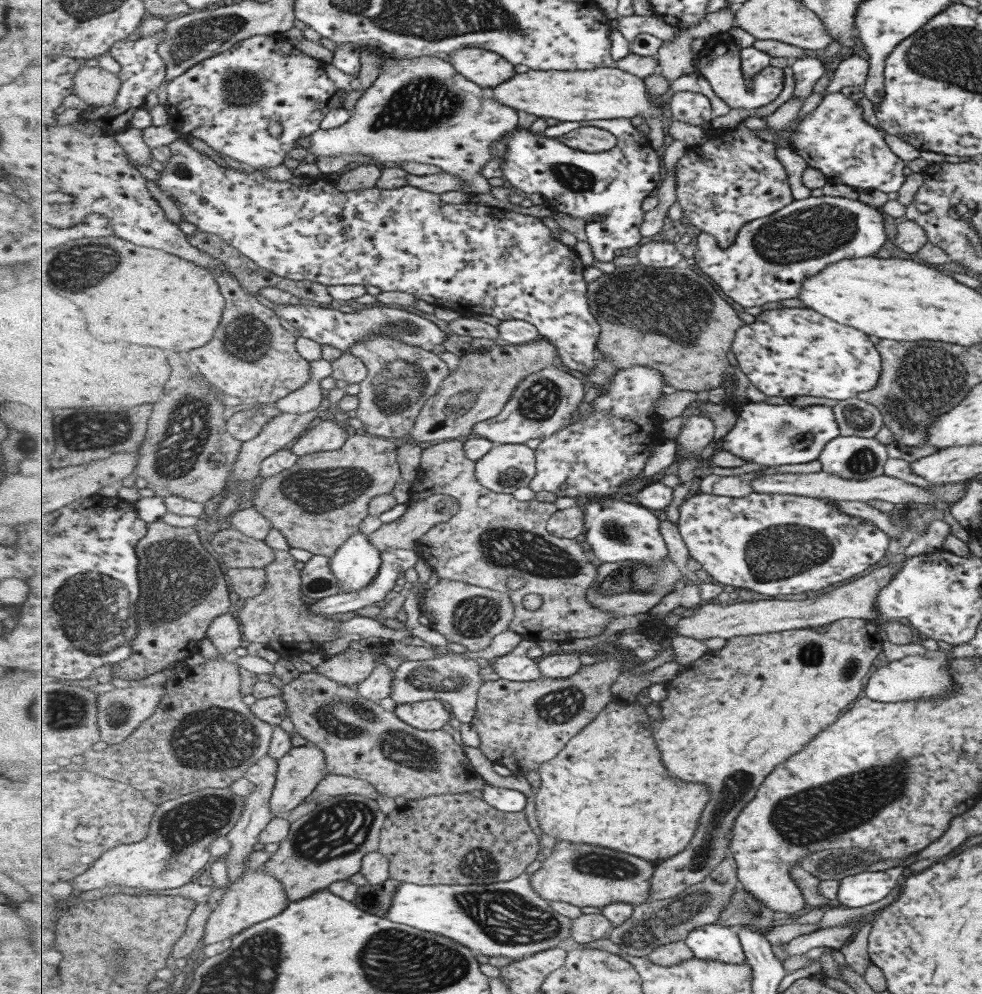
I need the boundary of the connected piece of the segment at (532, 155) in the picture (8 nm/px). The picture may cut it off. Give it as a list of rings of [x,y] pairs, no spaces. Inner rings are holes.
[[[629,118],[611,120],[583,120],[581,122],[559,122],[547,127],[543,134],[533,134],[529,128],[517,128],[503,136],[506,139],[507,150],[501,158],[502,178],[508,180],[517,192],[525,195],[539,194],[545,199],[545,204],[555,212],[562,212],[571,218],[582,218],[586,223],[587,242],[594,253],[594,260],[613,262],[617,250],[637,246],[642,236],[642,225],[646,222],[643,210],[645,198],[656,194],[657,188],[664,176],[661,151],[653,149],[647,137],[641,136],[635,124]],[[595,126],[611,131],[617,136],[617,146],[607,152],[589,153],[567,146],[561,137],[577,128]]]

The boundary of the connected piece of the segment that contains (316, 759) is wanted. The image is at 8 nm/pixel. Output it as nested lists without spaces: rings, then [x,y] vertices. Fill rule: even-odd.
[[[309,742],[304,746],[293,748],[278,764],[277,782],[271,800],[271,810],[275,817],[290,813],[293,808],[303,804],[326,777],[328,770],[324,751]]]

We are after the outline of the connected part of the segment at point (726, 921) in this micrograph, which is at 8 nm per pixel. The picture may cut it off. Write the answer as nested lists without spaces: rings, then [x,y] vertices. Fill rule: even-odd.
[[[739,880],[735,885],[735,893],[731,901],[725,905],[717,924],[734,929],[747,926],[747,928],[765,933],[775,926],[773,924],[775,916],[777,916],[777,911],[765,905],[761,899],[757,899],[751,891],[743,887],[743,883]]]

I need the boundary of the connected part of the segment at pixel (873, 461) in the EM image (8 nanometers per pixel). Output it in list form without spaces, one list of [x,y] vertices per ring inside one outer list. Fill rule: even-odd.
[[[835,437],[817,458],[821,472],[845,480],[868,480],[883,475],[886,450],[874,438]]]

